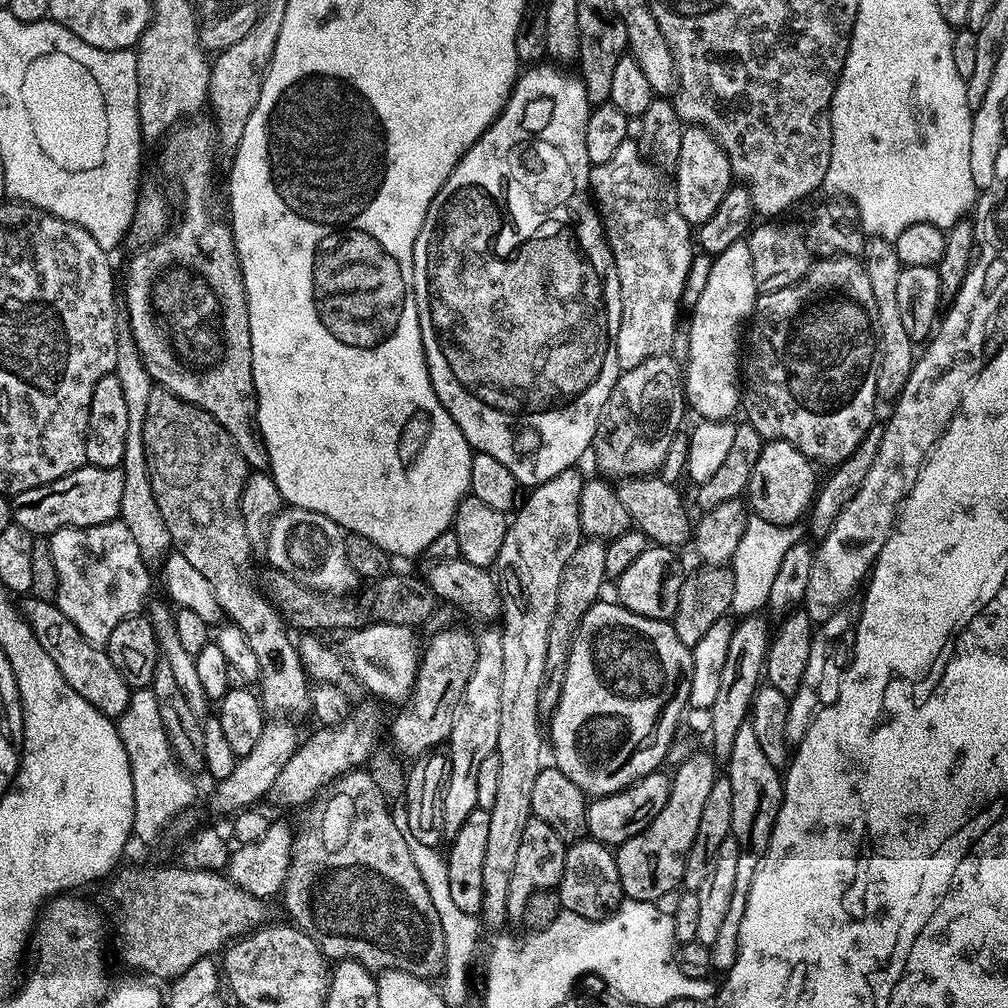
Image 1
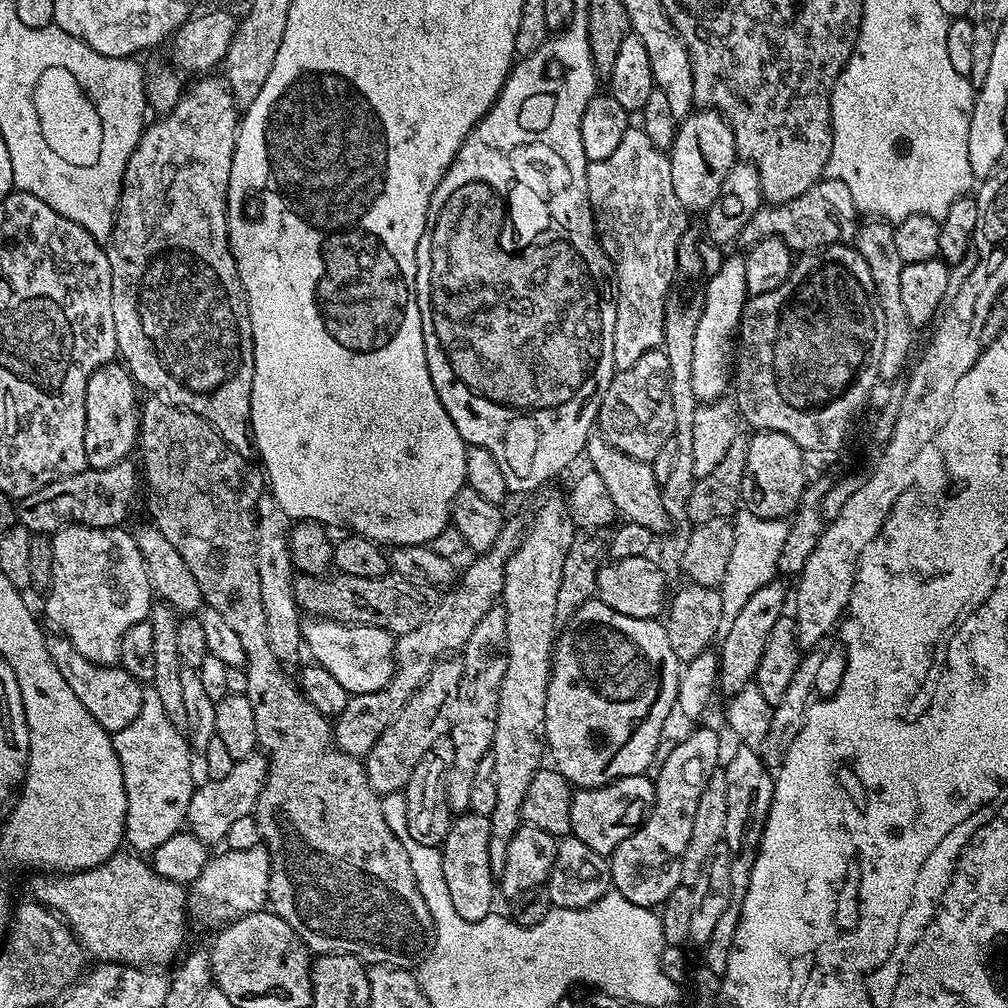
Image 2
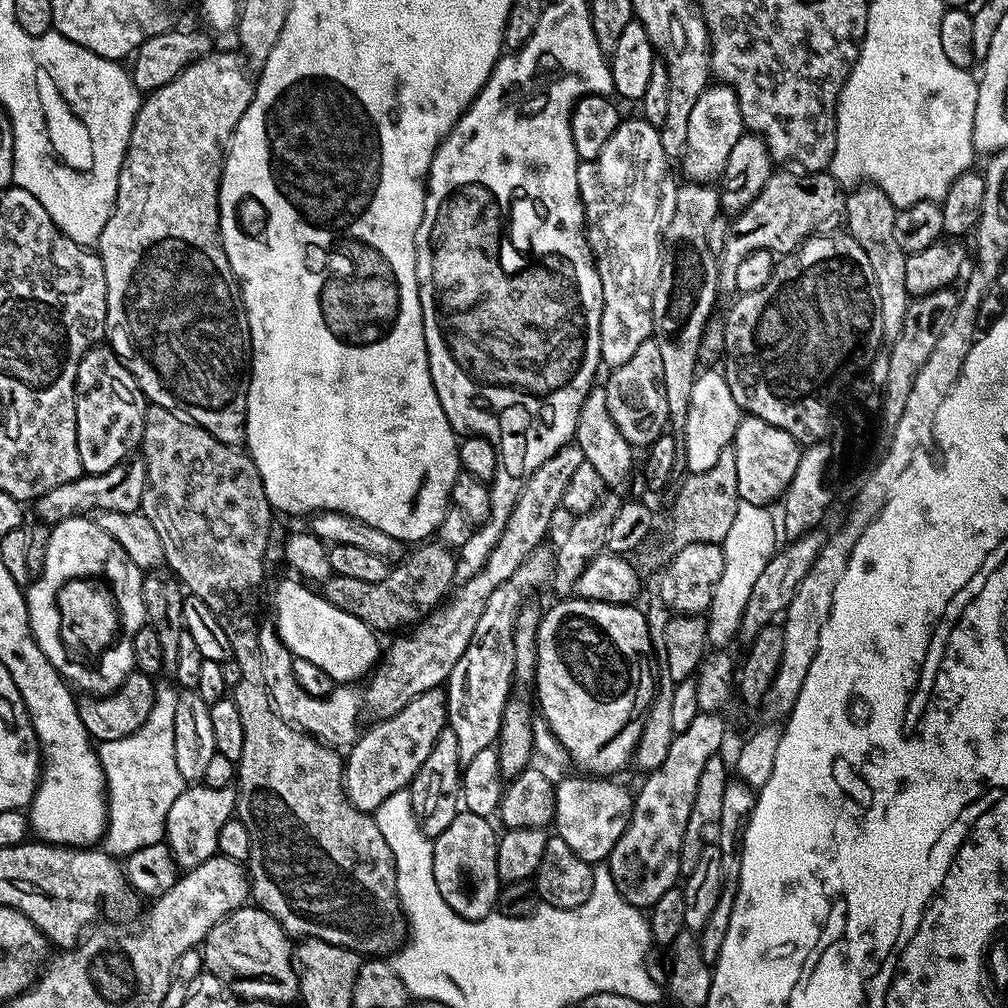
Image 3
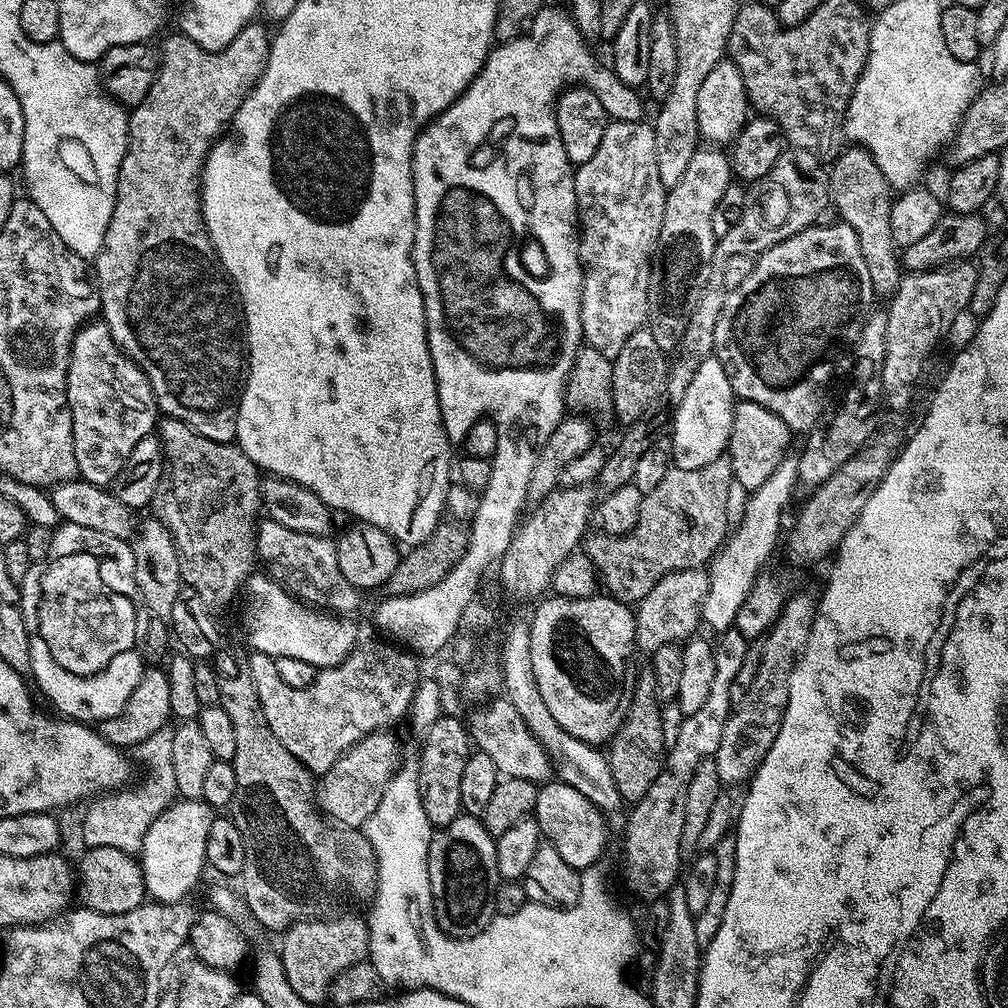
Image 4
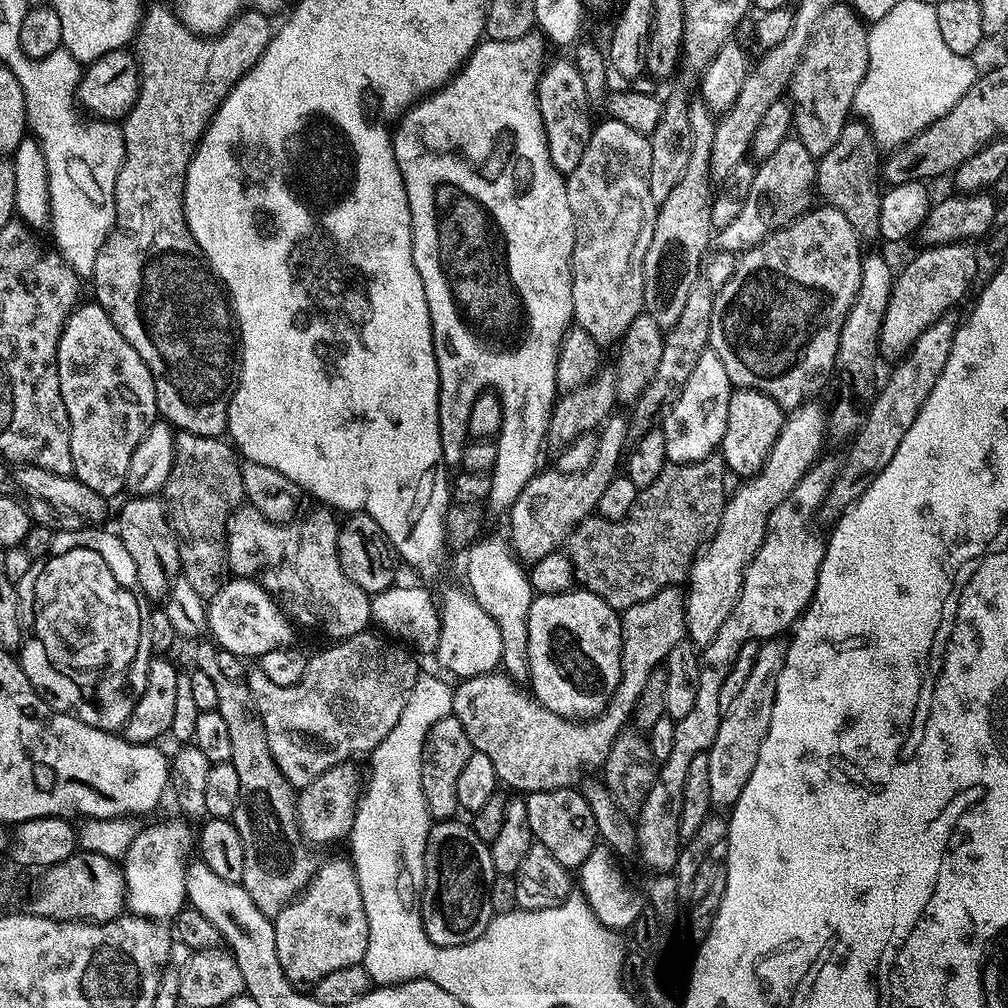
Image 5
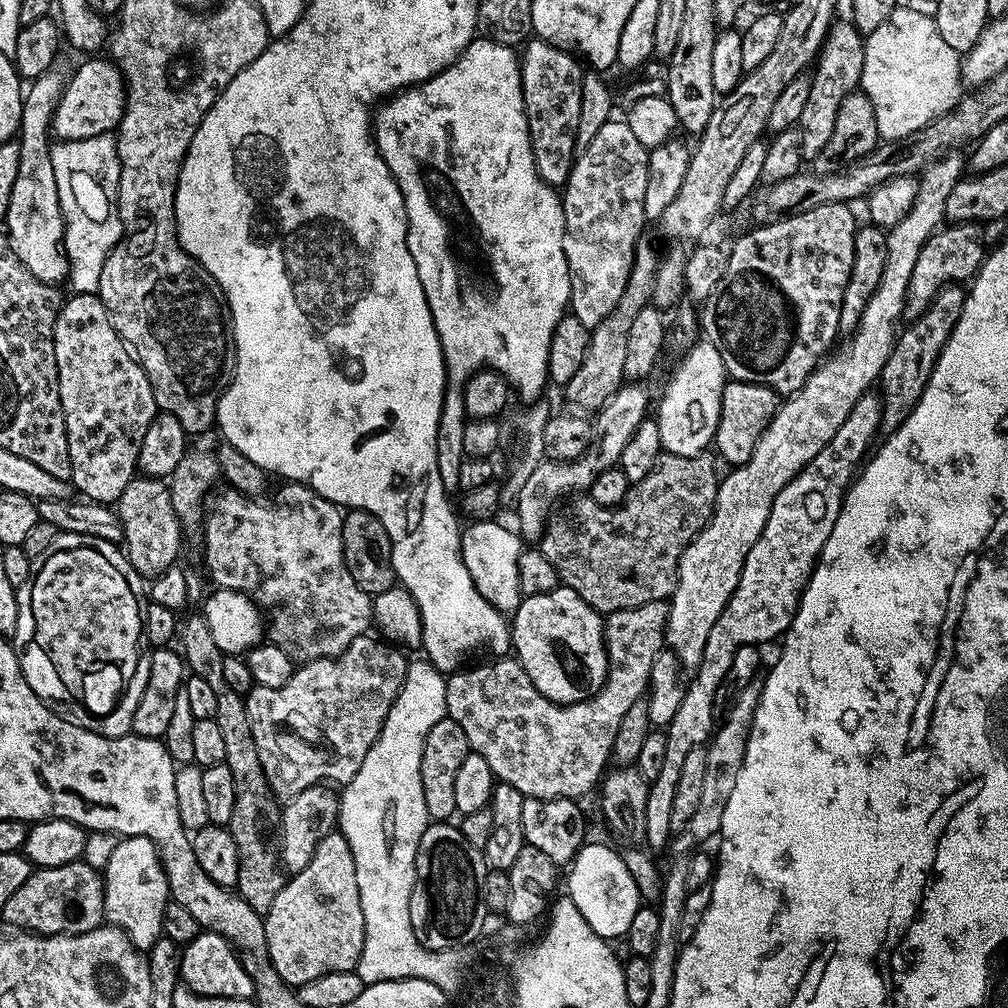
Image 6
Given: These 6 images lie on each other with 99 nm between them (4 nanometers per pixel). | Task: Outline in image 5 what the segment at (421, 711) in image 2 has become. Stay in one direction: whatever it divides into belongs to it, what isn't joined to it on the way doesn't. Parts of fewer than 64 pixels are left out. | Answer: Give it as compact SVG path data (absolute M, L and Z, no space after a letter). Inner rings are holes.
M355 763L335 764L326 770L314 782L299 789L296 797L296 821L300 824L300 833L309 845L328 844L331 840L340 840L352 831L356 809L362 797L362 776Z

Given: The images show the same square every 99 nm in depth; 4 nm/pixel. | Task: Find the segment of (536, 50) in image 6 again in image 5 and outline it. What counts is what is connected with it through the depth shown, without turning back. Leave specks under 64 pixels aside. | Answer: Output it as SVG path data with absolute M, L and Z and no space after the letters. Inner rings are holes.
M571 59L556 60L553 64L551 61L540 76L536 97L552 161L559 172L570 173L574 166L578 166L578 162L582 162L582 154L586 154L586 146L594 127L594 104L586 94L586 85L583 84L582 74L578 74L575 63Z

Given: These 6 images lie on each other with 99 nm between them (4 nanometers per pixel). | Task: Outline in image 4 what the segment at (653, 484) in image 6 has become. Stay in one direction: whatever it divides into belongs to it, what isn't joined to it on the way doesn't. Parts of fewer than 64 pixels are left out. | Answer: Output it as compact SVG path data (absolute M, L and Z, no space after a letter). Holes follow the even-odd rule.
M727 455L714 458L714 462L709 462L706 466L698 466L698 470L682 470L673 466L666 478L662 478L662 483L644 496L640 521L638 526L634 526L634 530L630 530L630 534L624 537L596 534L592 541L589 539L586 554L595 565L603 587L604 584L608 587L605 588L607 595L632 606L644 600L646 594L650 594L650 590L654 590L656 583L666 574L707 565L723 549L730 536L726 500L732 480L732 463L728 461Z

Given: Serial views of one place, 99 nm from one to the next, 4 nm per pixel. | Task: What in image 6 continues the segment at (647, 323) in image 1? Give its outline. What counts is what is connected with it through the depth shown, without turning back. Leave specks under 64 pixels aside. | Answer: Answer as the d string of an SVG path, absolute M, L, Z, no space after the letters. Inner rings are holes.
M619 119L609 120L594 142L572 162L568 183L563 185L564 249L570 270L572 299L570 312L590 330L618 306L630 278L636 245L646 225L646 178L649 149L634 138L634 130Z

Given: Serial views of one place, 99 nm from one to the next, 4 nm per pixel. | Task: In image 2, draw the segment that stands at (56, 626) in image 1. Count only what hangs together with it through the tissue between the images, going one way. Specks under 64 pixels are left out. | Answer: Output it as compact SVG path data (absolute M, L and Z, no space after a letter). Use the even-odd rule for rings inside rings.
M59 634L51 637L50 651L54 658L54 666L62 670L62 678L66 678L70 690L78 694L78 702L82 702L82 706L90 710L90 718L94 718L98 726L102 726L111 734L134 722L135 715L142 708L142 698L146 691L141 681L135 680L126 669L119 666L95 664L82 658L82 654L74 650L72 643Z

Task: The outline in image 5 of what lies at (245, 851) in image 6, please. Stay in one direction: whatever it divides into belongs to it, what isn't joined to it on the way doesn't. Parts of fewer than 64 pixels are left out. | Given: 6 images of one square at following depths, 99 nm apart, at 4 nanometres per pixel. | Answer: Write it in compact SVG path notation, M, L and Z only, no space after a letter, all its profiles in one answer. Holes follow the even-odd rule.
M211 643L203 644L199 645L201 648L196 652L194 664L210 674L210 682L214 682L218 689L216 711L222 714L222 719L230 730L234 749L230 763L234 770L238 770L238 783L242 786L238 794L238 806L230 817L242 838L242 850L246 850L242 883L250 898L254 898L254 906L258 906L262 914L274 918L307 888L318 864L312 861L312 856L308 853L309 845L301 835L300 824L296 821L297 789L292 787L274 762L269 740L264 733L264 723L260 721L247 683L240 681L239 684L238 681L231 680L216 661L217 649Z

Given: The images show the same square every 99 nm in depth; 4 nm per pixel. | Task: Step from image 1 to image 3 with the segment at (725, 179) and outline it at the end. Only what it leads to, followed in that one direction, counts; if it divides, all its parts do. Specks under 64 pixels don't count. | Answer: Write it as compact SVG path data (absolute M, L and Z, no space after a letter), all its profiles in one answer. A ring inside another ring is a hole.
M713 83L694 102L694 110L690 110L689 129L686 133L686 150L682 157L684 172L689 181L698 184L719 181L724 173L726 158L730 158L730 149L746 129L742 122L742 110L738 106L738 98L734 90L726 84Z

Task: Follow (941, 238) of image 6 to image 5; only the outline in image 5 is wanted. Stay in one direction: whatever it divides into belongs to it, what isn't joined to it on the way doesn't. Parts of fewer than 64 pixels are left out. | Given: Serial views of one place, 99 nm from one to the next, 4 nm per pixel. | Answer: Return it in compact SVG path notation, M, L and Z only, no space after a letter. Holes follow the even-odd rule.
M971 243L939 244L934 248L925 247L920 251L924 252L918 253L901 272L899 269L892 281L890 302L886 306L886 318L882 318L880 331L880 356L884 360L886 358L896 362L907 356L918 336L930 326L934 326L934 322L938 322L945 314L953 311L957 307L955 304L967 294L972 280L977 279L978 262L975 247Z

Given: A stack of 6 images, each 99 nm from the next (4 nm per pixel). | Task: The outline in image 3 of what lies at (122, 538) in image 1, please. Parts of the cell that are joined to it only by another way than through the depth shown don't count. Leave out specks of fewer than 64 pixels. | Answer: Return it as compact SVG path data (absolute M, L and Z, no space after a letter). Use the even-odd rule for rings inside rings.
M87 515L59 520L51 525L51 530L46 562L26 588L32 633L38 646L42 646L42 654L50 658L50 666L54 666L73 689L81 688L92 698L107 696L115 692L136 668L134 638L146 624L142 602L145 573L134 566L130 554L126 554L126 550L122 550L122 546L118 546L118 542L114 542L114 538Z

